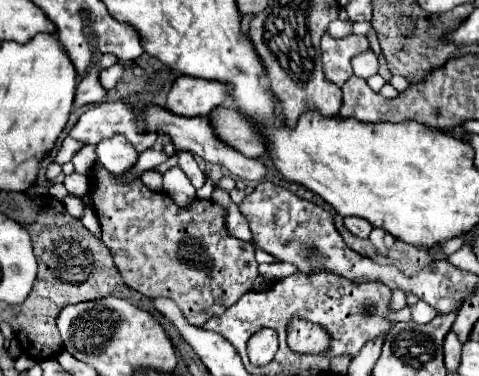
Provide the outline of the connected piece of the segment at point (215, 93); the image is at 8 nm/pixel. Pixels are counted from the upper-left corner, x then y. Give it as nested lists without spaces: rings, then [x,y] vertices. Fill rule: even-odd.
[[[180,76],[170,86],[166,96],[166,110],[176,116],[206,116],[206,112],[212,112],[212,108],[224,104],[228,94],[230,86],[220,82]]]

